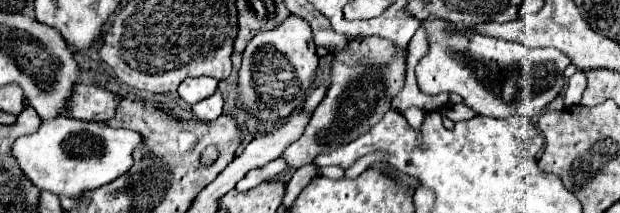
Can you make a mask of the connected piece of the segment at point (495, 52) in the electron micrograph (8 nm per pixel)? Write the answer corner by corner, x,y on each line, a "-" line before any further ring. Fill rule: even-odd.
433,16
421,20
421,26
427,30
429,52
427,52
427,56
423,56
419,60
419,64
415,68
415,76
417,76
417,84
419,84
421,92
425,92
425,94
435,96
441,92
455,92
463,98
463,102
471,110
475,110
477,114
483,114
483,116
507,118
507,116
519,114
525,118
535,118
561,92
561,88
565,84
563,70
571,64
571,60
557,48
527,48
519,42
509,42
503,38
475,34
471,28
455,26
453,22
433,18

